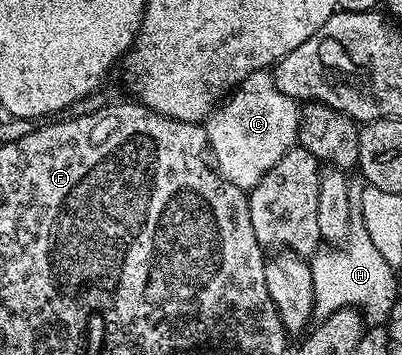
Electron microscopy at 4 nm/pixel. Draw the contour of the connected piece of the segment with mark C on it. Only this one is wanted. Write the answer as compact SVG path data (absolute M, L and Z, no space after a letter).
M257 72L246 76L246 80L242 80L242 84L237 86L206 119L210 158L220 177L233 182L245 192L251 191L252 187L262 180L262 176L266 176L266 172L270 172L270 168L274 168L274 164L282 160L284 153L297 145L300 112L301 107L297 99L278 92L271 73Z

